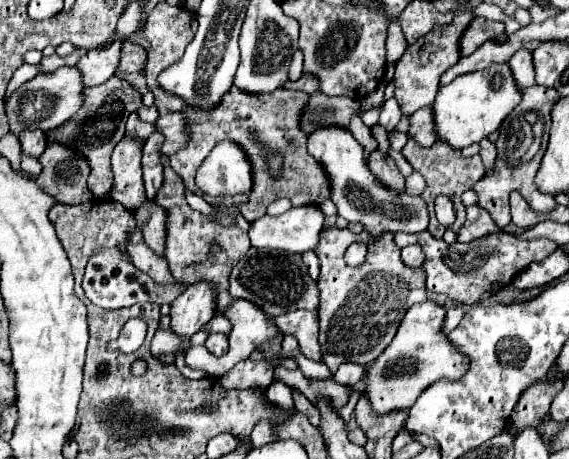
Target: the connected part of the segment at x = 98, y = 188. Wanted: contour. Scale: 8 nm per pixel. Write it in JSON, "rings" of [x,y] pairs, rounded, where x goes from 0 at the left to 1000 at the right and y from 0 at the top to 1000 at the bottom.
{"rings":[[[209,166],[192,170],[185,183],[178,187],[163,187],[163,192],[149,192],[146,200],[149,218],[146,231],[139,235],[135,253],[121,257],[114,270],[107,270],[107,279],[97,279],[93,288],[83,288],[83,309],[104,309],[114,314],[118,322],[132,322],[135,336],[149,340],[149,349],[160,362],[160,379],[156,379],[156,414],[167,427],[181,427],[195,414],[199,405],[199,370],[195,370],[195,331],[199,322],[213,309],[216,288],[220,288],[220,266],[223,253],[230,244],[241,244],[248,235],[248,205],[237,200],[220,174],[213,174]]]}

